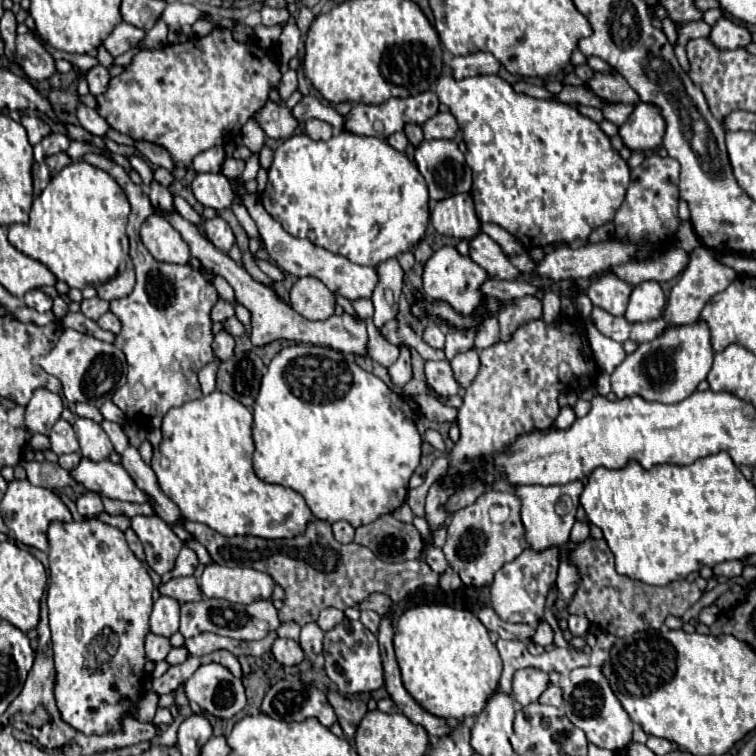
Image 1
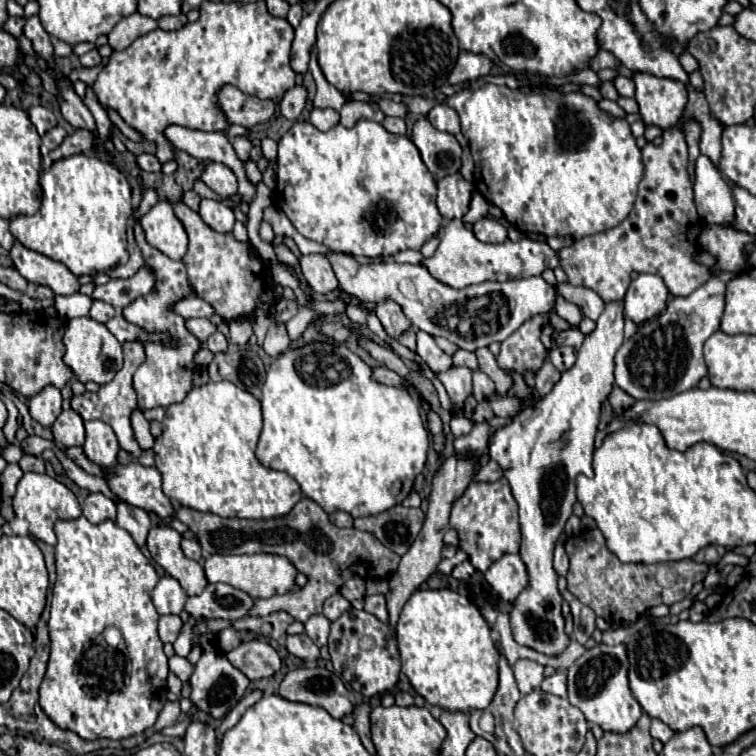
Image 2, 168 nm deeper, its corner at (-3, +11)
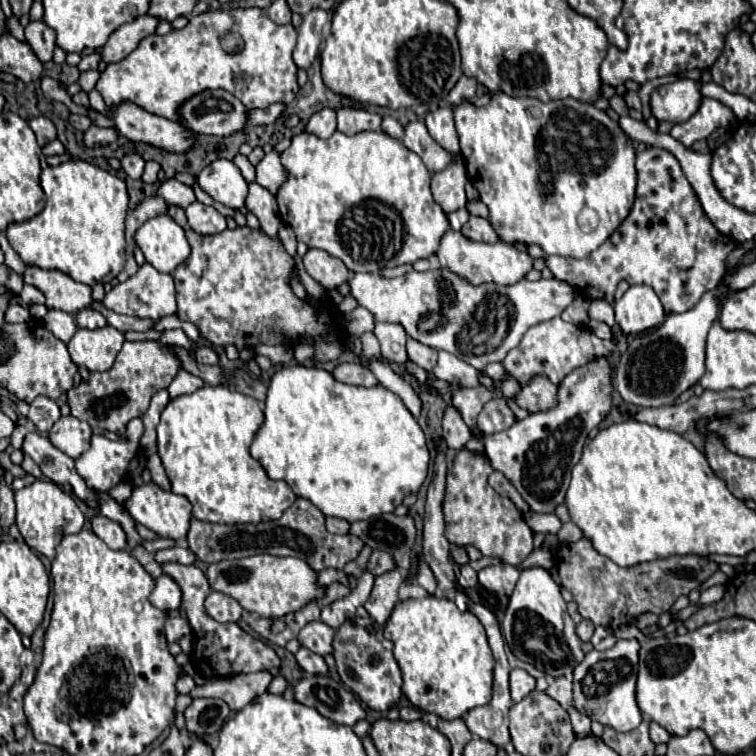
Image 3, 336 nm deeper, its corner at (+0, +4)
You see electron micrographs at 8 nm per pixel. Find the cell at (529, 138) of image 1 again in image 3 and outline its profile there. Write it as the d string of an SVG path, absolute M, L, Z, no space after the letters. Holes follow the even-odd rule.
M495 93L489 101L487 107L475 107L473 103L461 103L457 107L453 107L453 115L455 115L455 127L459 133L459 143L461 143L461 153L465 157L465 167L467 167L467 175L473 183L473 187L479 191L481 201L487 205L489 209L489 221L495 227L495 231L499 233L501 241L505 243L523 243L523 245L539 245L547 255L559 255L559 257L577 257L583 259L585 255L589 255L591 251L595 251L621 223L623 219L629 215L633 201L635 201L635 185L637 185L637 171L635 171L635 149L631 139L623 133L623 129L619 127L617 121L609 119L603 111L599 111L597 107L593 107L591 103L581 103L577 99L557 99L557 101L549 101L549 103L541 103L537 99L517 99L505 93ZM583 207L591 207L597 211L597 215L593 217L593 223L589 223L589 227L581 229L577 225L577 215Z

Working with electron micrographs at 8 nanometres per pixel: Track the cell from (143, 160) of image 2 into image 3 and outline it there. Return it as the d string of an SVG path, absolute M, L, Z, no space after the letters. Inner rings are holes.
M125 155L125 157L121 159L121 167L125 169L125 173L127 173L131 179L141 179L145 161L143 161L139 155Z

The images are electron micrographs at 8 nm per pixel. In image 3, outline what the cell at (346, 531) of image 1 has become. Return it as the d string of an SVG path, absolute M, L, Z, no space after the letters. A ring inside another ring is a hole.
M327 517L327 531L329 533L349 533L349 521L337 519L337 517Z

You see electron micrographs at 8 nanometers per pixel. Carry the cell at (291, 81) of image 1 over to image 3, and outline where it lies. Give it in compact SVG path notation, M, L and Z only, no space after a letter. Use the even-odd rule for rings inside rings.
M311 11L303 17L303 23L299 27L299 39L297 47L293 51L293 61L299 69L309 69L311 63L317 59L317 51L323 39L323 27L327 31L329 25L329 13L327 11Z

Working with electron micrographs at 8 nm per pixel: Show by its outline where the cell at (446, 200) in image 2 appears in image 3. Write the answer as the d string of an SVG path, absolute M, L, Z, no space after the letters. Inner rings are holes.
M451 163L445 171L435 173L431 179L431 191L435 203L439 203L445 213L465 209L467 207L465 183L467 183L467 171L459 163Z

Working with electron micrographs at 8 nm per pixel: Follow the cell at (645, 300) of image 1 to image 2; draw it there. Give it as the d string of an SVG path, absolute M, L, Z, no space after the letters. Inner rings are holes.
M638 274L636 280L630 282L626 298L624 298L624 314L642 324L660 312L664 312L668 300L668 288L662 278L656 274Z

